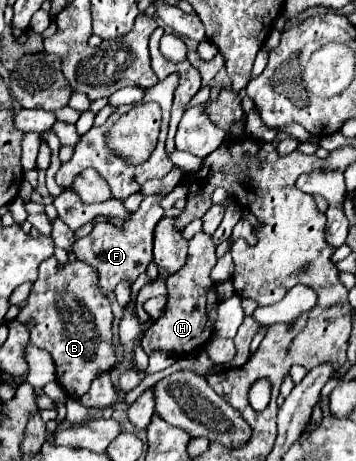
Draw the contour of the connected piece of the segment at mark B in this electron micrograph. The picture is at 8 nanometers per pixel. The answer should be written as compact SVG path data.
M54 256L44 260L38 280L32 284L28 304L18 312L16 320L22 324L34 320L30 342L52 356L56 364L56 382L70 398L80 398L98 374L120 366L116 344L112 342L110 302L98 288L98 272L80 260L72 260L66 266L60 266Z

